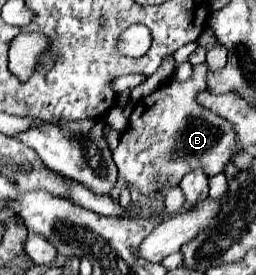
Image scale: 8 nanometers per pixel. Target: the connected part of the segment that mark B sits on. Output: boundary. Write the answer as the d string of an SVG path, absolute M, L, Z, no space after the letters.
M203 63L193 67L187 81L171 81L135 105L129 127L113 153L119 167L119 183L109 197L115 203L119 203L121 189L129 185L135 185L145 197L155 197L161 185L165 185L165 189L175 187L183 175L193 169L203 169L209 177L217 175L231 161L233 153L239 151L239 147L235 147L235 135L231 135L231 125L195 103L195 95L205 89L205 77L207 65Z

